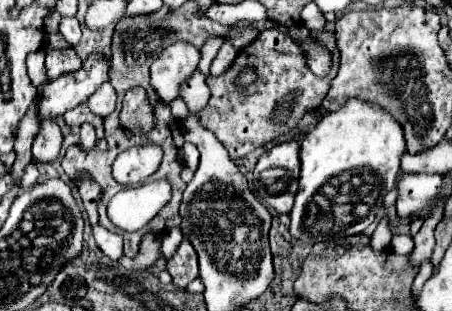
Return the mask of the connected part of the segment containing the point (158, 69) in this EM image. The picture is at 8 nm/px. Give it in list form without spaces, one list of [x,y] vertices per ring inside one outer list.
[[[176,43],[160,53],[158,61],[152,63],[150,83],[162,101],[170,103],[178,97],[180,83],[196,71],[198,59],[200,51],[190,43]]]

